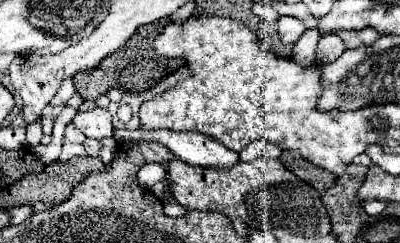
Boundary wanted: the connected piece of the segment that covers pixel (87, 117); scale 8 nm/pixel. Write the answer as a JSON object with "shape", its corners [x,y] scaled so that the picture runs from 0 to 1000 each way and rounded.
{"shape":[[[235,444],[225,461],[195,461],[180,486],[180,510],[205,535],[220,568],[255,576],[280,560],[280,486],[265,444]]]}

